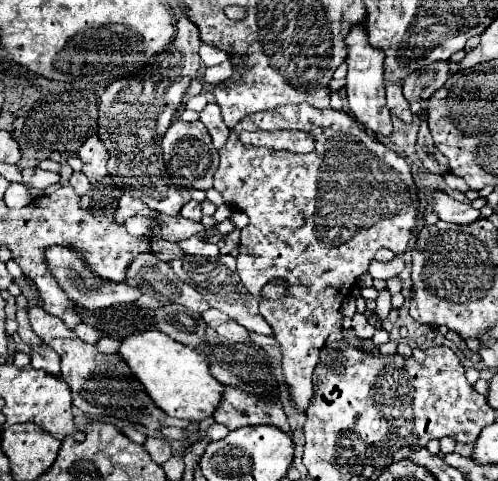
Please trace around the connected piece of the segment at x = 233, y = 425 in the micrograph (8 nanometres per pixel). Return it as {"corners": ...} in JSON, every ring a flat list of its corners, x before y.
{"corners":[[224,387,222,403,214,413,214,421,226,425,230,431,246,427,246,425,276,425,278,429,292,435,290,425,286,421,286,413,280,403,266,403,256,395,250,395,236,387]]}

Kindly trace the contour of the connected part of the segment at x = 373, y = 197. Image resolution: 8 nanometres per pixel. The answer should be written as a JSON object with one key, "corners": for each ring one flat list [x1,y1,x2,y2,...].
{"corners":[[288,103,288,105,282,105,278,107,282,109,282,115,284,115,284,129,306,129,306,131,314,131,316,135,316,145,318,145,318,153,312,151,308,155,298,155,298,153,290,153,290,151,276,151,276,149,270,149,270,147,254,147,254,145,244,145,240,139,238,139,238,131,232,131,226,145,220,149,220,165,214,173,214,189,218,189,224,197,224,202,228,205,232,205,234,209,242,211,248,215,250,223,248,227,244,227,240,231,240,255,236,257,238,261,238,275,242,279,242,285,254,293,256,297,260,297,260,289,274,281,274,279,282,279,286,285,288,285,288,293,282,297,282,299,260,299,260,313,262,317,268,321,268,325,274,329,276,333,276,341,282,349,282,365,284,365,284,377,286,377,286,383,290,387,290,393,292,393,292,401,296,407,300,409,306,409,308,403,310,403,310,397,314,393,312,389,312,371,318,363,318,357,320,357,320,347,326,343,328,335,334,333,334,331,342,331,342,313,340,313,340,307,342,307,342,301,348,297,350,289,354,287,354,283,358,281,358,277,362,273,368,271,370,267,370,261,374,259,376,251,378,249,390,249,394,253,404,253,406,247,408,247,408,241,410,241,410,235,412,235,412,229,416,227,416,213,418,213,418,189,416,189,416,183,412,179,412,169,408,165,408,161,404,157,400,157,398,153,394,153,388,145,382,145,380,141,376,141,374,137,370,137,360,125,356,119,352,119,348,113,344,111,334,111,334,109,316,109,316,107,310,107,308,103]]}

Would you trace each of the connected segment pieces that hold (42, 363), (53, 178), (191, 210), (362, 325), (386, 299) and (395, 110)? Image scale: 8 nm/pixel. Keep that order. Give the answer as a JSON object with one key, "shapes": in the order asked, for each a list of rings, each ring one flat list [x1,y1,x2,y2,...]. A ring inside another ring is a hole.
{"shapes":[[[34,345,30,353,30,365,42,369,54,377,60,377,60,357,46,345]],[[38,167,24,169,22,177,24,177,26,183,30,183,36,189,46,189,48,185,54,185,54,183,60,181,60,173,56,173,56,171,42,171]],[[188,201,182,211,180,211,182,217,188,217,188,219,194,219,194,221,200,221,202,219,202,213,200,213,200,203,198,201]],[[356,313,356,315,352,317,352,329,354,329,354,333,356,333,360,339,370,339,370,337,376,333,376,327,368,323,368,317,366,317,366,315,360,315,360,313]],[[385,288,379,292,379,296,376,300,376,313,381,323,387,318,391,309,391,295]],[[386,83,386,101,388,101,388,109,394,117,398,117,404,123,410,123,414,119,412,111,410,111,410,103,404,99,402,95,402,87,398,83]]]}

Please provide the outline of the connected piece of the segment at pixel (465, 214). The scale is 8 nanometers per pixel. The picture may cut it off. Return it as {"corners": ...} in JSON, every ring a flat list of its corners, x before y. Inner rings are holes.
{"corners":[[446,193,434,195,434,213,438,213,442,221,450,221,458,225,468,225,468,223,478,221,478,217,482,217,480,211,474,209,470,203,454,201]]}

